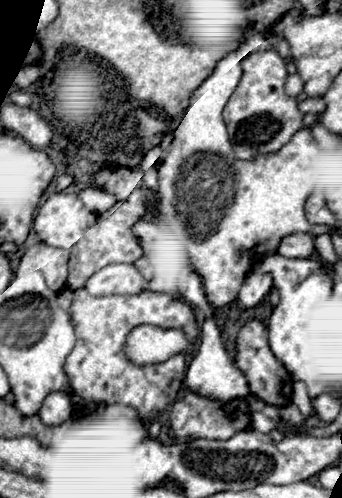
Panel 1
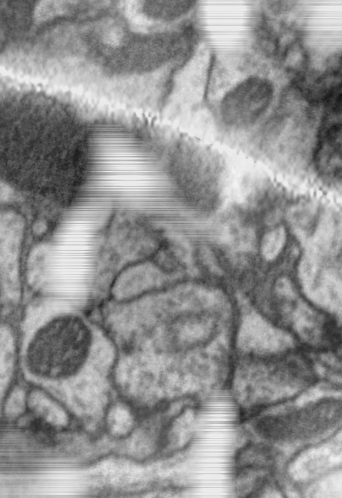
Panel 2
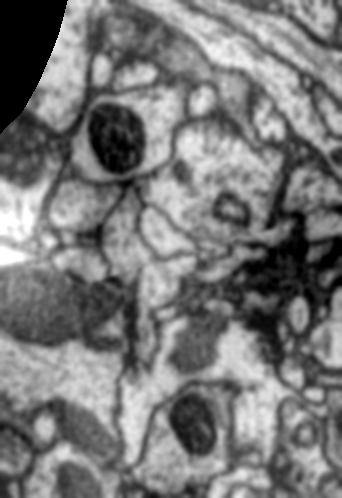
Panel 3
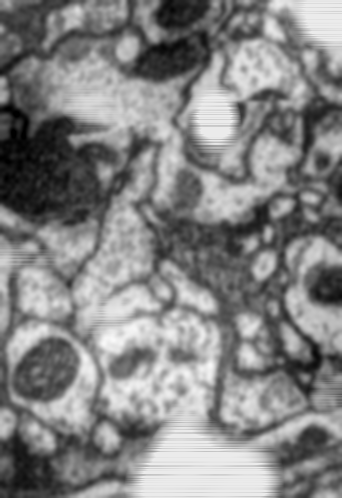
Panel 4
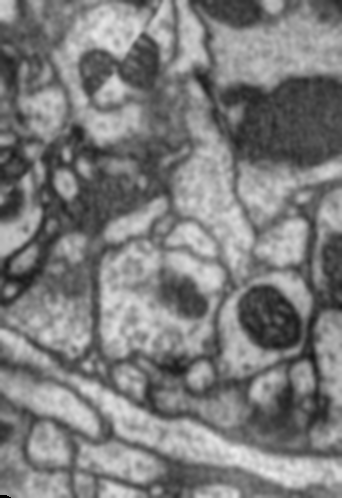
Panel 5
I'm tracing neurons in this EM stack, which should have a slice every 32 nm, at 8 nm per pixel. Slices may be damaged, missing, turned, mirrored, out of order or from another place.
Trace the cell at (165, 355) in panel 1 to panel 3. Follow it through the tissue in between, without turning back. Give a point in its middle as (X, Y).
(230, 209)

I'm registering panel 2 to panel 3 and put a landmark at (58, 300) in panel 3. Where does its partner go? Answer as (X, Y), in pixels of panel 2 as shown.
(51, 150)

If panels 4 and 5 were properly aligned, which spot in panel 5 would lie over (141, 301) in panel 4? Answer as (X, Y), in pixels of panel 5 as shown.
(183, 237)

